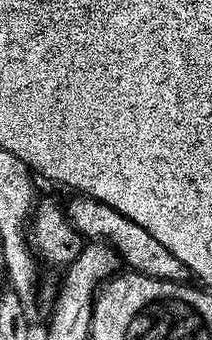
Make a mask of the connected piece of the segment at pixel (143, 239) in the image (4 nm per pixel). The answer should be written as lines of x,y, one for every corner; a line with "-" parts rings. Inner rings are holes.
71,197
75,198
65,202
67,219
71,221
76,232
83,235
84,239
107,242
119,253
120,259
126,265
127,262
131,265
128,267
134,273
144,274
150,278
163,278
167,282
188,281
189,272
185,268
185,264
181,264
181,260
177,260
177,256
173,256
173,252
169,252
169,248
165,248
165,244
153,240
153,236
149,236
149,232
145,232
145,228
141,228
141,224
129,220
121,212
109,208
109,204
98,202
96,198

